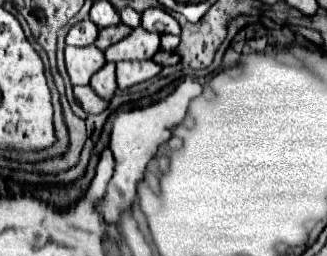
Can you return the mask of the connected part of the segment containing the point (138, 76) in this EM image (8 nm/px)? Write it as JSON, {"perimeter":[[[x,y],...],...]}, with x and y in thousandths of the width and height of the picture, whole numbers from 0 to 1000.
{"perimeter":[[[413,234],[413,242],[358,242],[358,336],[394,344],[407,328],[443,320],[492,281],[492,258],[468,234]]]}

